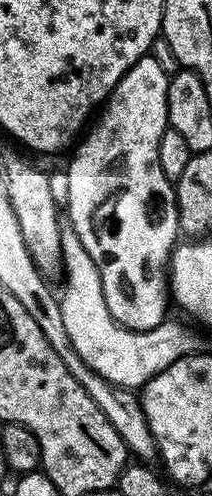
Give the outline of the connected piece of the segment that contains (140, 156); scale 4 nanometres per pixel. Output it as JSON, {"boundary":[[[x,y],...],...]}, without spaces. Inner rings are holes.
{"boundary":[[[145,55],[137,59],[112,88],[103,106],[104,114],[103,109],[99,114],[100,122],[96,126],[93,124],[87,130],[88,138],[75,146],[76,158],[68,165],[66,216],[78,239],[82,239],[82,247],[90,251],[90,259],[98,263],[98,275],[102,275],[102,295],[106,295],[110,315],[119,325],[138,331],[150,331],[169,316],[170,293],[166,288],[166,274],[170,269],[172,250],[178,241],[178,229],[174,224],[176,191],[173,182],[166,179],[162,163],[158,163],[158,143],[165,129],[169,128],[169,80],[170,77],[153,56]]]}

